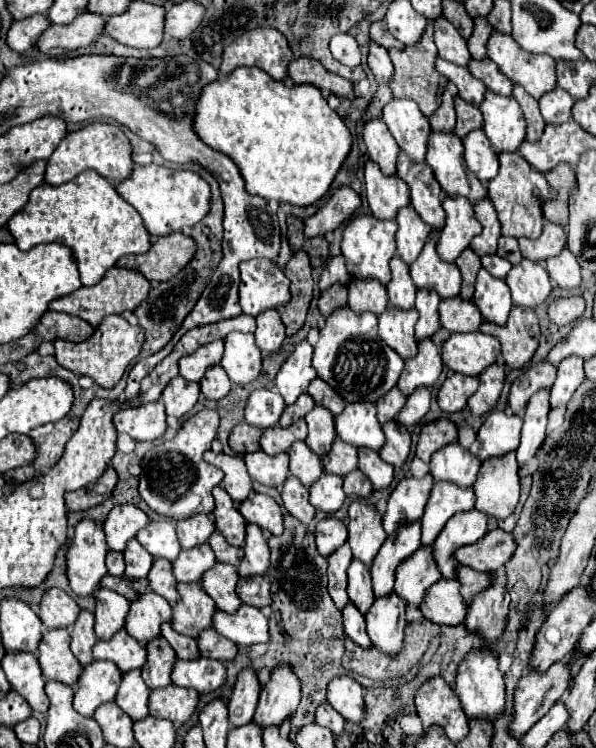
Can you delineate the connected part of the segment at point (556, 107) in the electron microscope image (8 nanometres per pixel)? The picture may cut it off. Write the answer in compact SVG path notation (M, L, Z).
M557 87L551 93L545 93L539 99L539 107L541 107L541 115L549 125L559 125L559 123L567 123L571 121L571 109L573 109L573 99L571 95Z

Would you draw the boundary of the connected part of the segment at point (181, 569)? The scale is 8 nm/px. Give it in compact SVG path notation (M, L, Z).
M199 545L189 551L181 551L179 557L173 561L173 575L181 583L199 583L203 573L215 565L215 555L211 553L209 545Z

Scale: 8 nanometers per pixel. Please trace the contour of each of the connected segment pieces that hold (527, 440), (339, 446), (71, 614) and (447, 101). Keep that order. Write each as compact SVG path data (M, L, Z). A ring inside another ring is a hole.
M539 391L535 393L535 397L529 399L523 415L521 445L517 449L519 465L525 465L529 459L533 459L539 447L543 445L547 415L549 415L549 391Z
M335 439L331 451L323 457L323 469L331 475L345 477L357 469L357 449L353 445L345 445L341 439Z
M49 589L39 607L39 617L47 629L71 629L71 625L75 625L75 617L81 613L79 605L63 589Z
M449 83L441 95L441 107L435 115L429 117L431 129L439 131L439 133L453 133L455 129L455 121L457 121L457 113L455 113L455 97L457 97L457 89L453 83Z

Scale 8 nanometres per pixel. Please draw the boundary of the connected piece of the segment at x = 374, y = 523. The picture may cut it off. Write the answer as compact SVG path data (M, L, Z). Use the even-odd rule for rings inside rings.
M355 501L349 505L349 517L347 517L347 529L349 529L349 545L353 551L353 557L363 561L363 565L373 565L373 559L377 557L383 541L387 539L387 533L381 525L381 515L377 509L367 501Z

